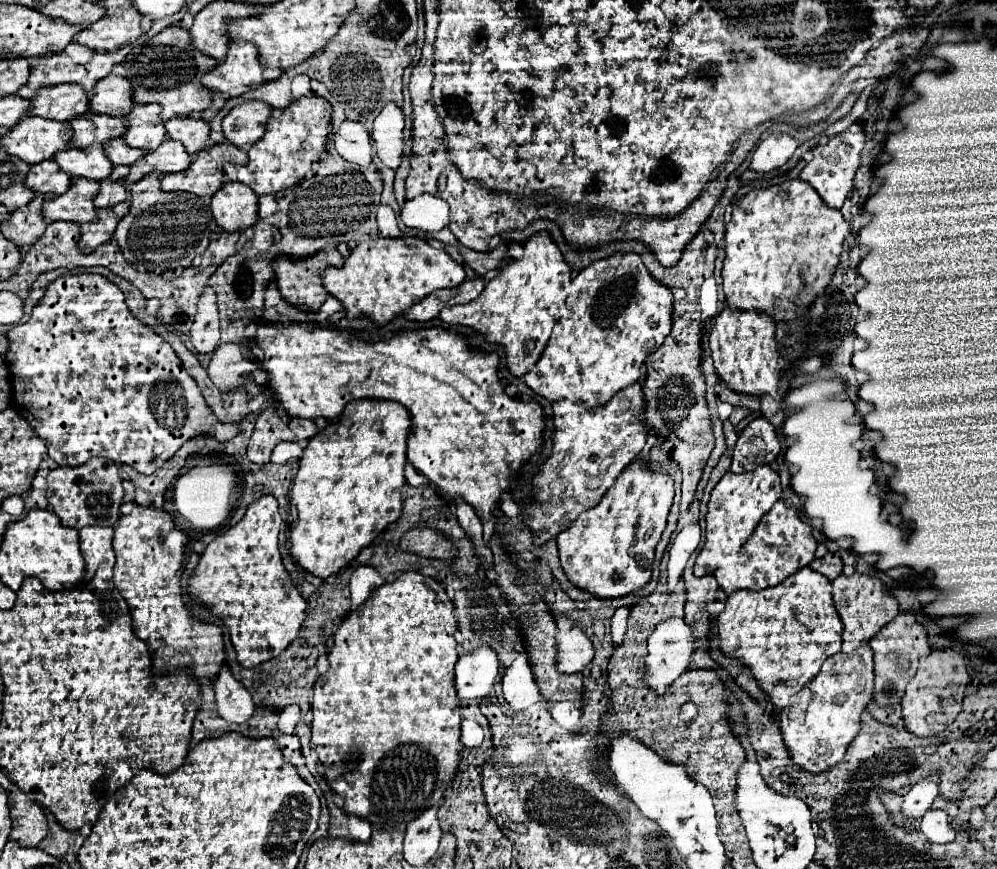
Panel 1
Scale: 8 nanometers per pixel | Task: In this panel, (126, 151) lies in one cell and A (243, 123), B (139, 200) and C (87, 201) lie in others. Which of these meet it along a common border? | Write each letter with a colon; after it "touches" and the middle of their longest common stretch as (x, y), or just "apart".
A: apart
B: apart
C: apart

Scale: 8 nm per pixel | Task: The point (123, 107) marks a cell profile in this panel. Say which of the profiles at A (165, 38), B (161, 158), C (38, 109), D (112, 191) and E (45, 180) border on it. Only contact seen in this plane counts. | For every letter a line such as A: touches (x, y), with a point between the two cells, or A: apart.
A: touches (132, 89)
B: apart
C: touches (88, 103)
D: apart
E: apart

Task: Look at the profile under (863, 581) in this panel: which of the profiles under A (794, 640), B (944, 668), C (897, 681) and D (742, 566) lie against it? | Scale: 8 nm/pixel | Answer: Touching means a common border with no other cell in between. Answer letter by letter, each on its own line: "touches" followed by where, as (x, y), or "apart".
A: touches (837, 614)
B: apart
C: touches (882, 627)
D: apart

